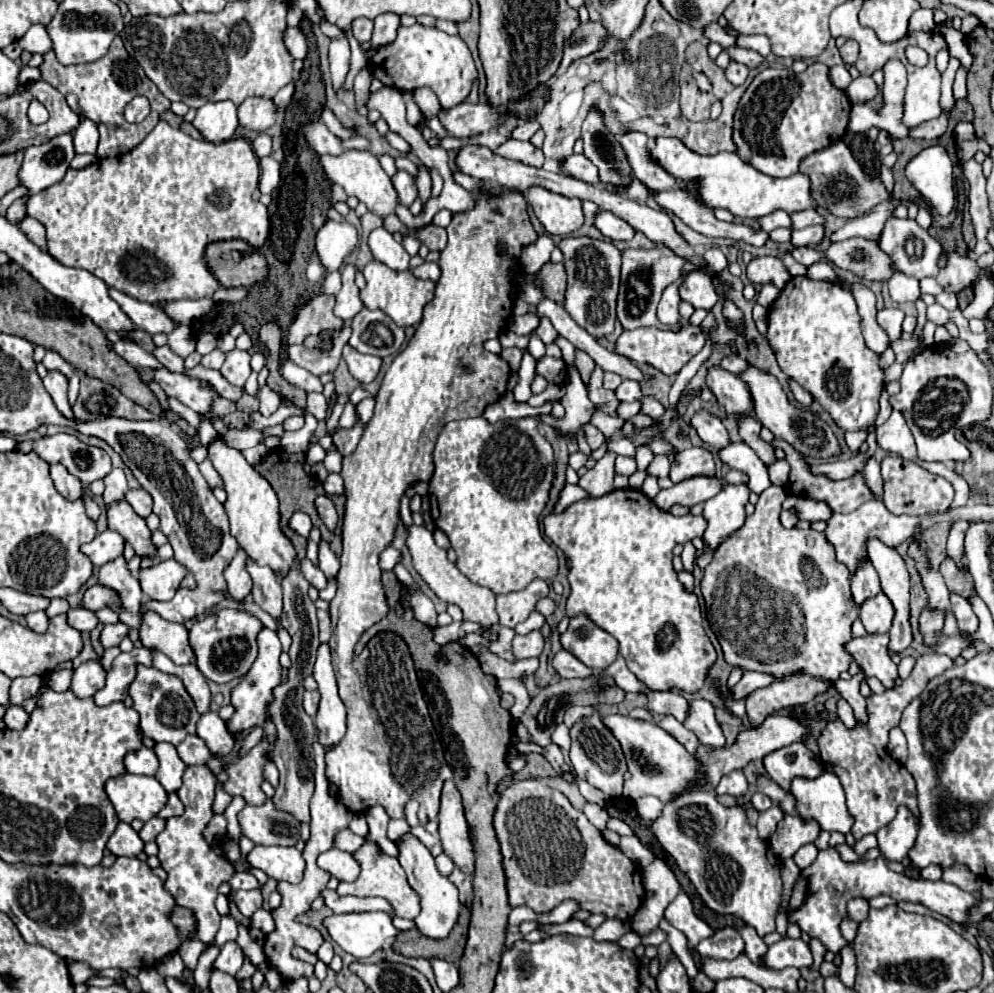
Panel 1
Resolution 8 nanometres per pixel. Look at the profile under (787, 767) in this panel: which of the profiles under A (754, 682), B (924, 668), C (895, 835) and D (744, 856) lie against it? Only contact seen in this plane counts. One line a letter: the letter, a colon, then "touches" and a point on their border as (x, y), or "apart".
A: apart
B: touches (822, 762)
C: apart
D: apart

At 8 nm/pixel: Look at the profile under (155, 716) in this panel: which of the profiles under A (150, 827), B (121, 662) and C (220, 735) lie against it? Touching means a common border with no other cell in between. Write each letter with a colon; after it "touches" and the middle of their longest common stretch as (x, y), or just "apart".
A: apart
B: touches (136, 673)
C: touches (196, 723)

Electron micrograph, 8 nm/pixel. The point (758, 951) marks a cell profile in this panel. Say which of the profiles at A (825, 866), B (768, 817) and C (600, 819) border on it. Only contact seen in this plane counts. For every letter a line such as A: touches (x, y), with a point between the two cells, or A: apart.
A: apart
B: apart
C: apart

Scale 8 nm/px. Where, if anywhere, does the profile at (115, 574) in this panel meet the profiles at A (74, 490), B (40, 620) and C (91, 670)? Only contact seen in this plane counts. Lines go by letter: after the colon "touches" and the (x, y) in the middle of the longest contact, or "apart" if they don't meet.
A: apart
B: apart
C: apart

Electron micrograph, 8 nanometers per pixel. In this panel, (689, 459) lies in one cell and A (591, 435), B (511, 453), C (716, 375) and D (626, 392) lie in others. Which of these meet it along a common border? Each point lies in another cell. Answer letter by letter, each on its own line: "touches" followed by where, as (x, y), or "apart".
A: apart
B: apart
C: apart
D: apart

